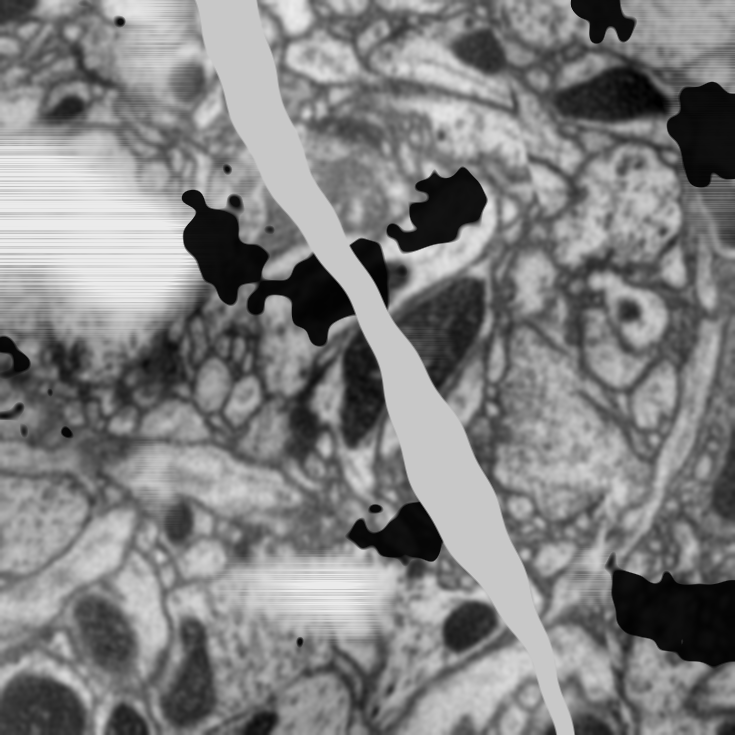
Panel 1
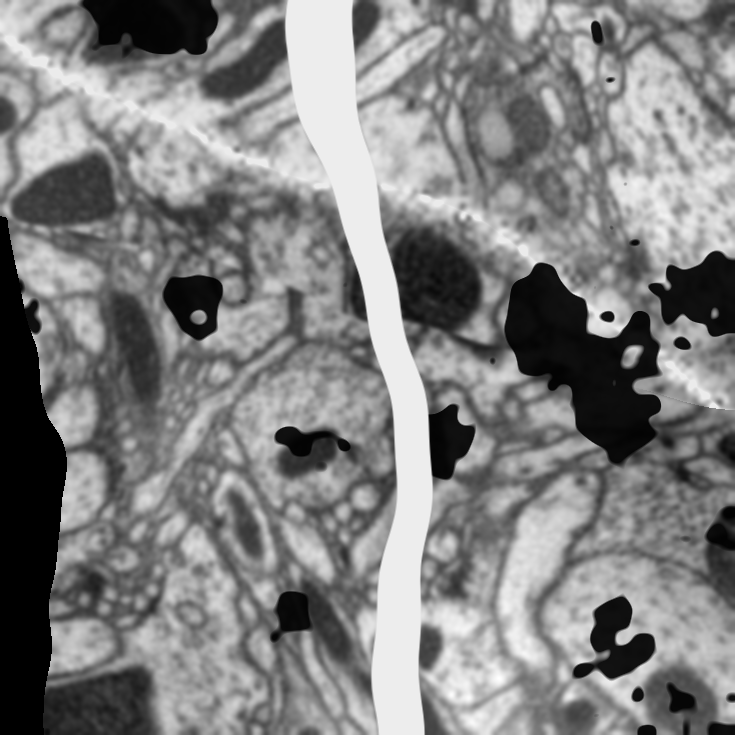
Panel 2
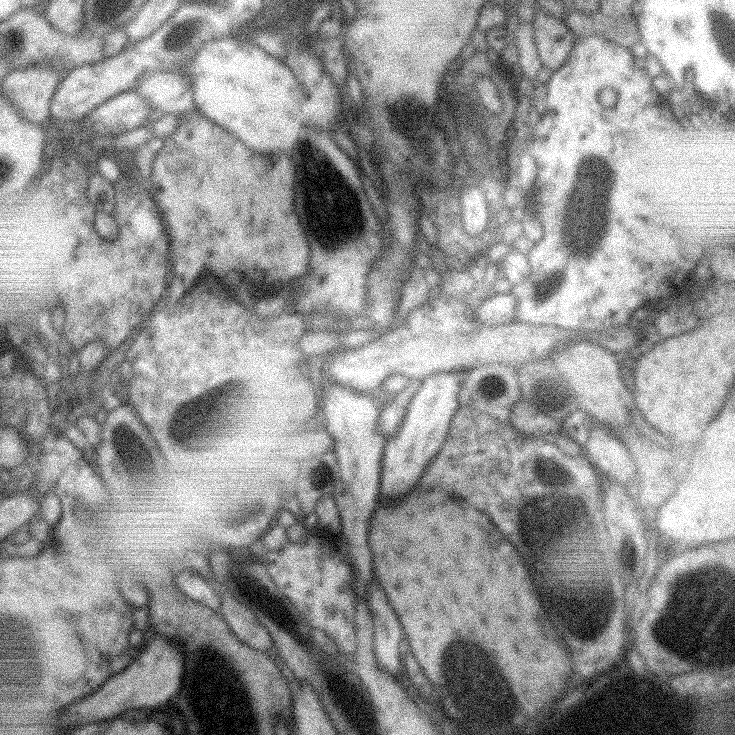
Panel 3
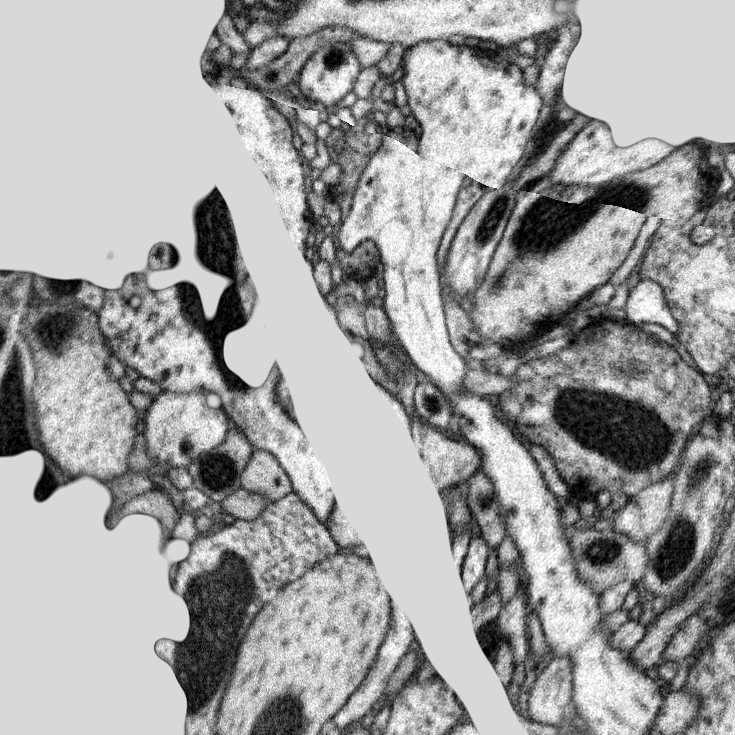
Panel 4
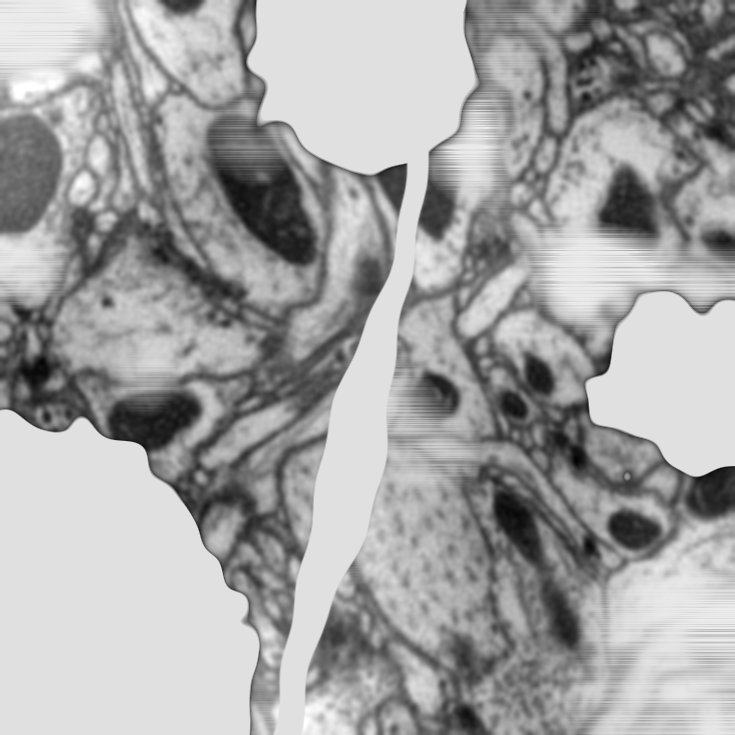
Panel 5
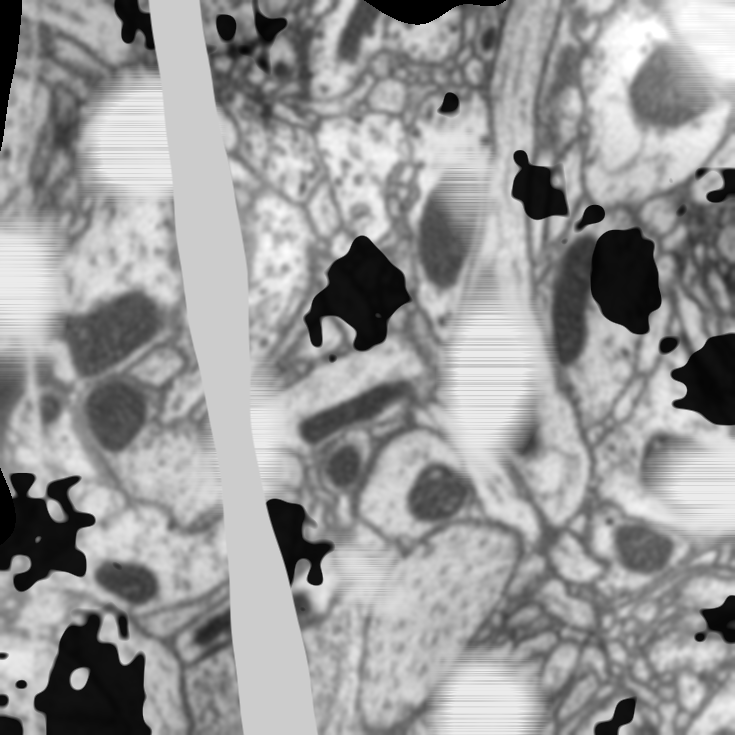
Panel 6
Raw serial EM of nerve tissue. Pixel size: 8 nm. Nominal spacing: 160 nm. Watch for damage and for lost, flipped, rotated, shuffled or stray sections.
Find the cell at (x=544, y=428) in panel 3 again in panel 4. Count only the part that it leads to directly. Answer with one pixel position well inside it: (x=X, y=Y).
(x=245, y=505)

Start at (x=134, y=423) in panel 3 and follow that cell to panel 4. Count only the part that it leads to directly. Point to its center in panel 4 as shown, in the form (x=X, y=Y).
(x=708, y=475)

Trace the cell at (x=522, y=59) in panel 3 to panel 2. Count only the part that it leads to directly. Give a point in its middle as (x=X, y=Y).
(x=586, y=53)

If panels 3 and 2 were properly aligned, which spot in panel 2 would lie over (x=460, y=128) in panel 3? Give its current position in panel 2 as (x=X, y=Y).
(x=537, y=144)

